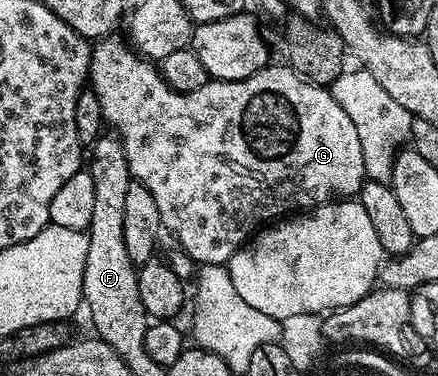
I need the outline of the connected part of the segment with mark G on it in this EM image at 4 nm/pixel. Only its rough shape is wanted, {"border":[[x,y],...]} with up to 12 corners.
{"border":[[112,34],[90,91],[196,265],[351,198],[357,129],[286,63],[178,92]]}

